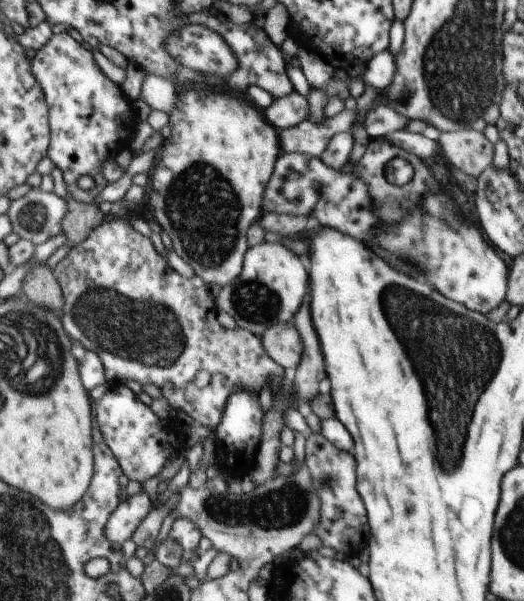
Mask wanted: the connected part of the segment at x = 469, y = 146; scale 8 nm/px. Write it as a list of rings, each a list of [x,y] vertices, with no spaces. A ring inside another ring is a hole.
[[[478,130],[439,132],[437,143],[448,163],[466,172],[472,179],[480,176],[493,163],[493,143]]]

